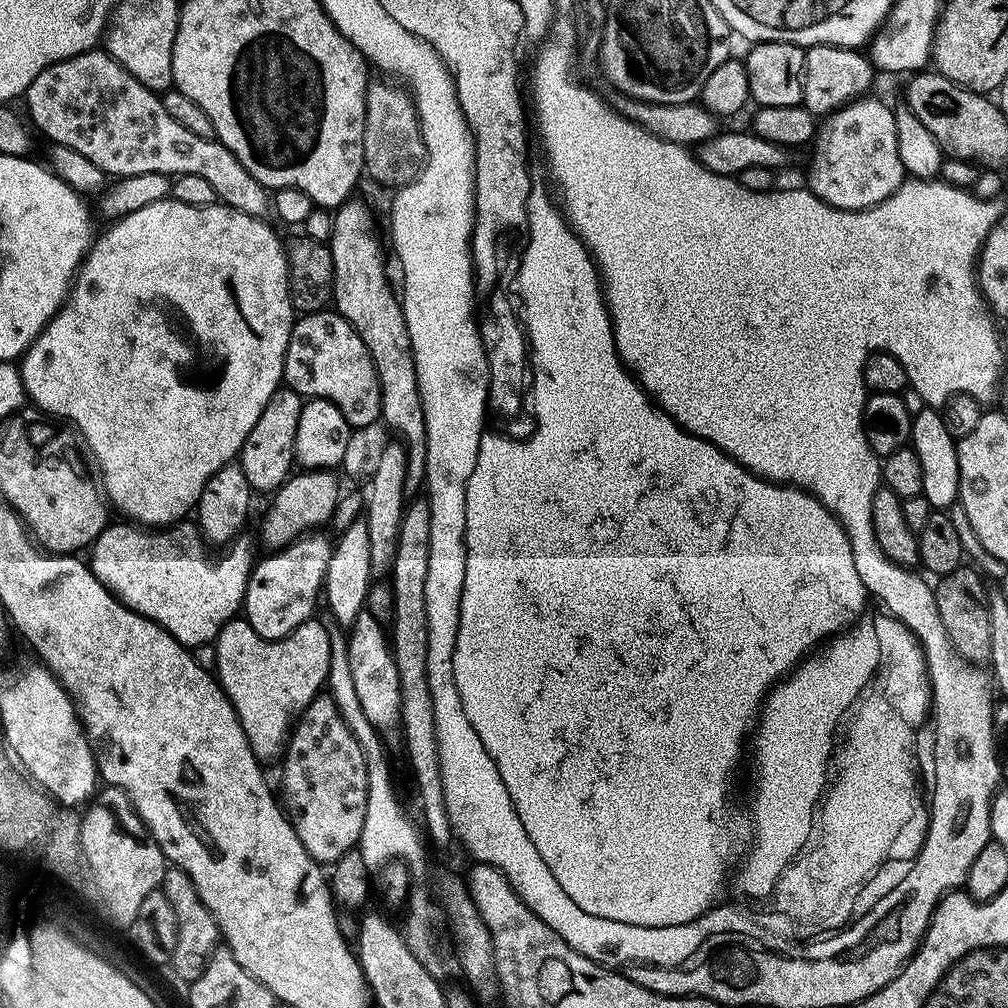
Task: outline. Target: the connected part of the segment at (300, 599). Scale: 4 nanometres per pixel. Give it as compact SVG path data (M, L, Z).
M324 534L302 536L268 554L265 560L255 561L248 575L242 616L258 635L268 640L280 640L315 613L312 611L316 608L316 599L321 599L334 545L331 539L328 541L320 535Z

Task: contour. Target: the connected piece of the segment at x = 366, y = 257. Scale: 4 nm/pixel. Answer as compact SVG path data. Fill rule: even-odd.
M357 198L349 199L347 203L341 204L335 209L335 213L340 216L340 236L332 236L330 247L332 249L332 265L334 266L334 279L332 279L332 300L334 301L335 311L344 316L346 322L350 324L358 332L365 343L366 350L369 351L370 358L373 360L374 370L377 372L377 380L380 383L381 392L381 410L380 420L390 431L393 432L395 439L404 445L404 453L406 454L406 482L404 484L412 484L412 494L419 493L424 484L424 467L426 466L426 450L428 443L426 442L426 422L424 421L424 407L420 405L420 387L418 386L418 378L416 377L416 357L412 355L412 343L410 342L410 334L408 327L404 321L404 309L401 301L392 293L392 288L388 285L388 276L384 273L384 248L380 245L380 240L376 237L376 228L372 225L372 216L368 213L368 208L362 201Z

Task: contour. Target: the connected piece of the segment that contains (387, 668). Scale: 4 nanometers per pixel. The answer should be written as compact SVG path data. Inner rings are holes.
M363 610L356 618L348 636L348 660L358 702L366 711L372 727L377 731L386 732L399 723L401 692L397 664L393 660L385 629L383 632L381 628L383 627L376 617L371 612Z

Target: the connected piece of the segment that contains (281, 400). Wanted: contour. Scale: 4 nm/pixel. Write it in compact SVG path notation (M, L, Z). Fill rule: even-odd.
M285 386L277 388L270 402L266 402L266 410L258 414L258 422L254 422L250 434L246 434L244 444L240 448L238 463L253 493L275 492L293 471L298 414L302 414L303 405L304 400L294 390Z

